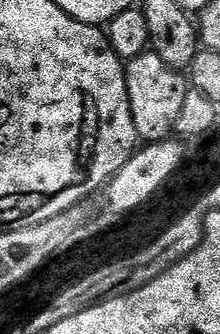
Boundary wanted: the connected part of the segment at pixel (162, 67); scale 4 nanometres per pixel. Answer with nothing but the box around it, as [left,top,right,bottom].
[125,51,189,143]

